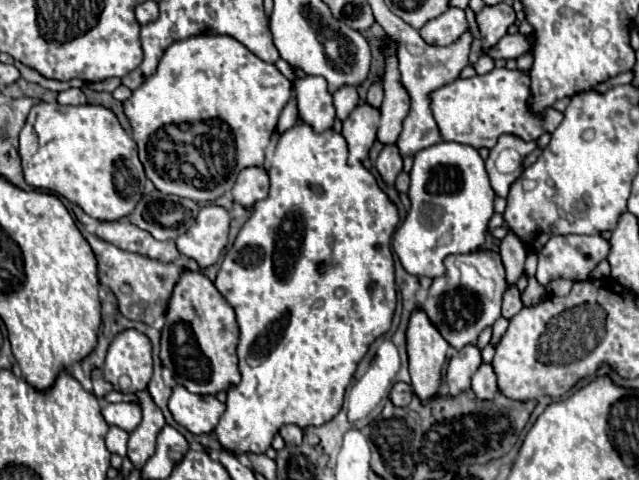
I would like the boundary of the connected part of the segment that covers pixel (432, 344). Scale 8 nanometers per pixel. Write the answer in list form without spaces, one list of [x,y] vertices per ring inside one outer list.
[[[416,309],[408,323],[408,361],[410,361],[410,377],[412,377],[412,389],[418,393],[422,401],[428,401],[436,393],[440,393],[440,377],[442,377],[442,365],[446,361],[448,353],[448,341],[438,333],[434,323],[426,317],[424,309]]]

